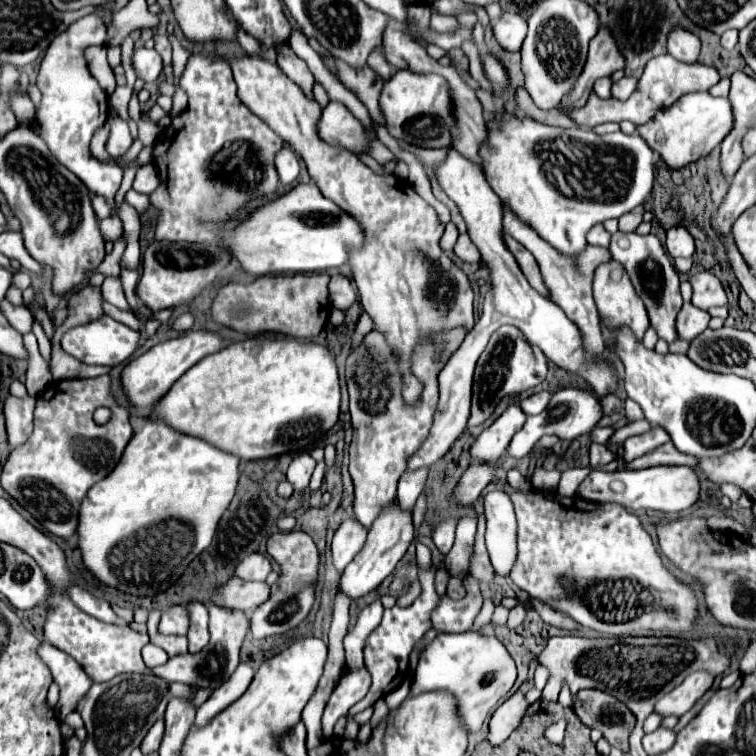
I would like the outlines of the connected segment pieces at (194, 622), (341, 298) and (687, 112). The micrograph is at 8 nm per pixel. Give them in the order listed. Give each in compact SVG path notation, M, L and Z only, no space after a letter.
M190 602L188 604L190 612L190 630L188 630L188 640L190 640L190 652L200 652L208 644L208 608L202 602Z
M332 274L328 290L330 290L330 306L332 308L348 310L356 302L356 290L354 290L350 278L346 278L344 274Z
M690 92L670 108L658 112L654 120L638 126L636 130L646 140L646 144L660 154L668 168L684 168L686 164L708 156L708 152L716 148L732 130L732 122L734 118L730 102L726 98L714 98L708 92Z

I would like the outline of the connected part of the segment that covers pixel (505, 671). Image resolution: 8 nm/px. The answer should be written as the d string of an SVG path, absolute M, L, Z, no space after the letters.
M478 632L438 634L422 652L416 678L410 694L422 694L428 690L450 690L460 704L460 716L466 720L470 732L478 732L488 722L493 712L509 694L516 680L516 664L510 660L508 650L496 636L484 636Z

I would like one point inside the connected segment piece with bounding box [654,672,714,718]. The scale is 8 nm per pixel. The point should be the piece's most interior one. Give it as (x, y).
(682, 698)

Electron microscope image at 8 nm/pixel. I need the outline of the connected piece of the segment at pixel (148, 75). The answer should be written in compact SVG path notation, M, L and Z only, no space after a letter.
M136 48L134 50L134 70L144 82L156 82L162 72L162 58L156 50Z

